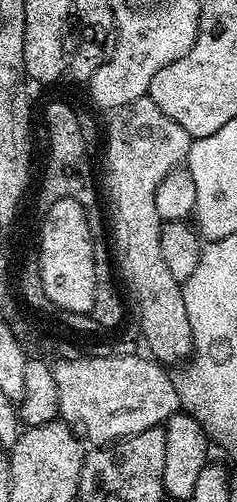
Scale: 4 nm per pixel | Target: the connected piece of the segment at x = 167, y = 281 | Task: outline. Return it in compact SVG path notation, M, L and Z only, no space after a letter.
M148 95L127 103L122 109L116 110L110 117L113 118L110 119L109 130L105 133L105 179L103 179L103 189L113 189L113 202L110 205L117 205L117 233L121 233L121 249L125 249L125 253L129 253L129 257L121 257L121 263L115 269L119 277L129 277L129 286L124 289L133 289L131 305L132 308L137 308L137 325L141 328L141 337L145 340L146 347L149 348L147 350L148 356L166 367L173 367L176 361L182 360L181 362L184 362L192 354L193 336L191 335L191 323L187 319L187 307L183 303L182 282L177 281L175 275L171 275L171 271L166 266L159 248L159 231L163 222L161 216L155 211L155 187L159 187L159 183L163 183L165 176L173 169L178 168L188 158L191 138L187 131L183 131L183 127L179 127L179 123L175 123L175 119L167 119L167 115L163 115L163 111L159 111L159 107L155 107L155 103Z

